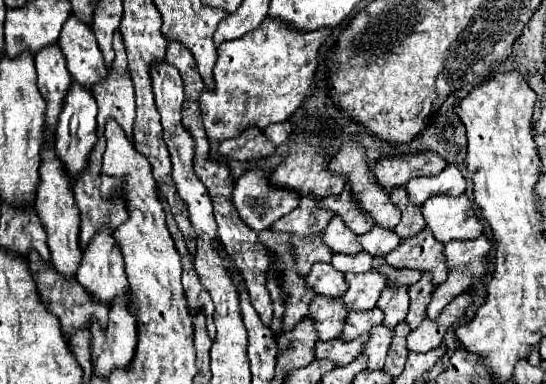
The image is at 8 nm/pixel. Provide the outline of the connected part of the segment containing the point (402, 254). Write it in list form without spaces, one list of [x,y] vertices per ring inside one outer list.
[[[422,230],[418,236],[404,240],[396,250],[392,250],[386,256],[386,262],[392,268],[408,268],[430,274],[432,284],[438,286],[448,278],[442,248],[444,246],[432,238],[430,230]]]

